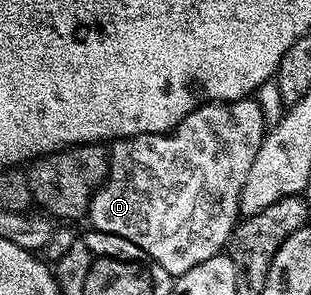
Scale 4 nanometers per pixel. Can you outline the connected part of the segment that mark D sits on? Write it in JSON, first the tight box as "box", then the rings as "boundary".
{"box":[87,98,267,276],"boundary":[[[256,98],[236,99],[230,103],[203,103],[196,107],[183,121],[179,121],[177,127],[172,127],[170,131],[155,133],[154,135],[132,135],[126,139],[118,139],[108,148],[109,172],[105,182],[97,188],[93,195],[93,200],[89,202],[87,219],[92,230],[111,233],[115,237],[123,237],[123,241],[131,241],[131,245],[139,245],[147,257],[151,257],[171,276],[187,273],[187,269],[195,269],[195,265],[203,265],[203,261],[211,261],[211,257],[222,254],[226,250],[227,240],[233,234],[234,227],[239,222],[239,212],[241,209],[241,190],[247,181],[247,173],[251,161],[255,161],[255,153],[259,153],[259,145],[265,138],[267,130],[267,118],[257,103]]]}

